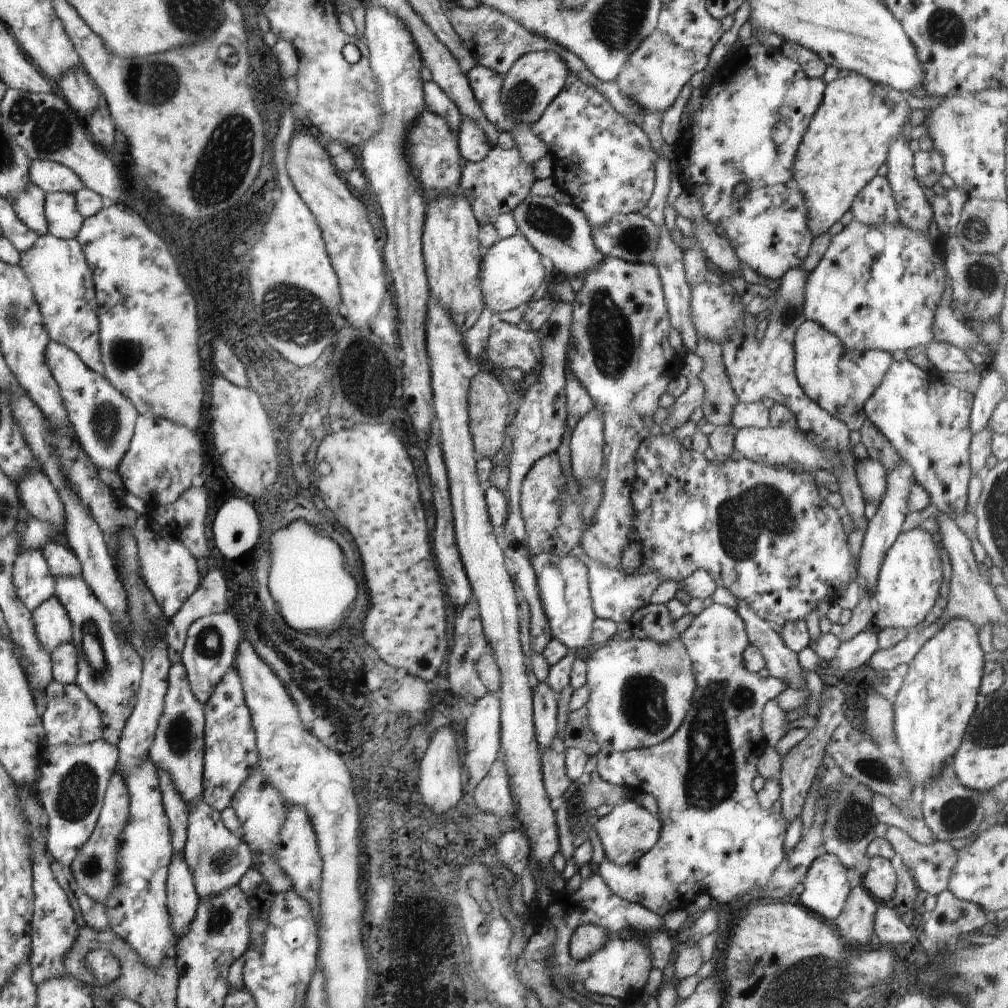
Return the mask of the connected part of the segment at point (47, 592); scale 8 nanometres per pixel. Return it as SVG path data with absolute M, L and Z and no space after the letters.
M21 549L12 565L12 582L18 598L32 613L55 595L55 578L41 549Z

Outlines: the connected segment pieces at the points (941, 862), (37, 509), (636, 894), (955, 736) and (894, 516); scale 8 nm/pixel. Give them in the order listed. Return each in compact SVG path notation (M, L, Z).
M890 825L886 828L885 839L892 845L896 854L899 854L899 861L911 872L919 889L934 896L947 889L951 870L958 862L957 851L949 842L934 840L929 845L921 845L907 832Z
M40 470L26 472L18 483L23 506L28 516L56 525L58 532L65 530L65 505L57 489Z
M713 603L711 606L708 606L708 608L704 608L700 614L692 619L690 626L683 632L680 639L684 643L688 656L690 657L691 667L693 668L697 685L690 708L688 709L682 724L678 727L678 730L674 732L669 739L666 739L664 742L653 747L630 749L624 752L601 747L596 753L596 770L598 770L600 778L613 785L627 786L637 794L652 794L658 804L658 818L662 823L658 842L656 842L645 855L642 855L634 863L625 865L617 865L605 859L598 868L599 875L604 879L608 888L616 896L631 903L641 904L644 908L651 910L654 914L661 917L668 914L670 911L686 910L688 904L690 904L693 898L698 896L698 894L708 893L708 896L711 896L714 902L730 905L733 901L738 901L739 899L750 895L752 891L760 891L763 889L773 875L774 870L776 870L776 868L779 867L779 864L784 860L785 852L783 844L786 836L786 828L788 828L781 813L774 813L772 810L762 808L757 799L757 792L752 788L752 780L758 775L756 763L764 752L764 749L767 747L767 742L763 737L761 729L762 711L764 705L768 701L775 699L783 690L786 690L786 682L772 676L760 677L758 673L751 673L744 666L743 652L749 645L745 624L737 611L728 608L727 606Z
M954 618L924 643L924 646L915 654L914 660L908 665L901 689L892 701L893 735L897 747L908 760L908 764L904 761L903 767L914 787L922 787L925 790L942 769L950 764L955 752L960 748L966 727L976 710L985 664L984 652L978 642L978 628L969 620Z
M901 460L894 470L888 472L886 494L877 506L874 516L867 521L867 529L863 535L862 547L859 553L860 558L857 562L857 576L864 579L865 587L869 593L875 590L877 576L886 553L902 532L902 524L904 524L906 515L910 512L907 505L909 490L915 484L916 479L912 468L910 468L907 461Z

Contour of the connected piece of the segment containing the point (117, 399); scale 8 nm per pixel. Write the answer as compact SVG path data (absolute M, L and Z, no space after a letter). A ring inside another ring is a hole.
M49 341L45 350L45 359L61 388L68 420L72 422L76 441L80 443L83 451L98 470L116 471L128 450L140 416L133 401L118 388L114 388L114 384L107 381L101 373L90 370L85 361L66 345Z

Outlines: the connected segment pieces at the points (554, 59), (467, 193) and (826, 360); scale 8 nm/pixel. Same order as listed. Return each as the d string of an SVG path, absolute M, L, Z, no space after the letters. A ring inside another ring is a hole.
M534 51L523 54L503 76L501 101L505 113L514 123L529 127L543 115L546 107L558 96L566 82L566 63L554 51Z
M494 146L478 162L464 160L461 167L459 194L470 203L480 226L494 224L498 215L511 213L522 204L530 194L530 187L536 180L534 165L529 165L521 159L516 146L513 149Z
M804 321L796 331L794 337L795 352L795 375L806 396L810 397L822 410L829 412L834 418L840 419L847 424L849 430L860 430L862 424L858 420L856 408L840 408L846 406L844 400L844 384L840 384L840 360L844 354L844 345L840 339L831 332L828 332L821 324L814 321Z

